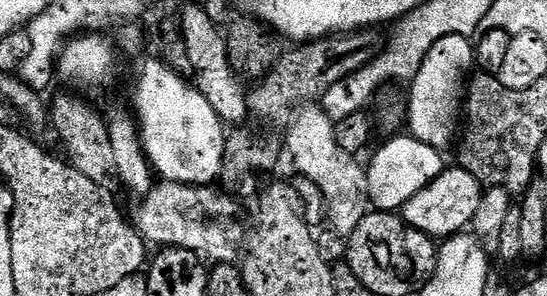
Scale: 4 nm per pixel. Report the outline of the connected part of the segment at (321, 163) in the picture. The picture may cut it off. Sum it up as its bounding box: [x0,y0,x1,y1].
[287,104,369,236]

